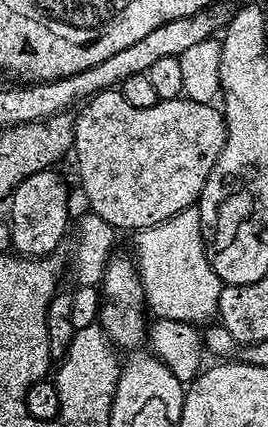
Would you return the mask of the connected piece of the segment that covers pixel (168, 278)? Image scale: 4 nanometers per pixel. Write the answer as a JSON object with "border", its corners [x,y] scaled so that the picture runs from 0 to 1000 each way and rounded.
{"border":[[[705,480],[683,494],[657,499],[638,513],[623,513],[608,522],[593,522],[578,532],[549,532],[545,536],[507,539],[493,548],[496,555],[496,593],[504,618],[511,625],[511,651],[526,656],[526,670],[541,684],[541,712],[552,731],[586,747],[653,747],[668,756],[724,761],[731,766],[757,763],[761,752],[799,749],[810,742],[810,721],[817,719],[817,691],[825,689],[828,660],[817,644],[802,644],[802,635],[787,625],[787,616],[772,607],[772,588],[765,585],[765,562],[750,548],[750,494],[735,480]]]}

